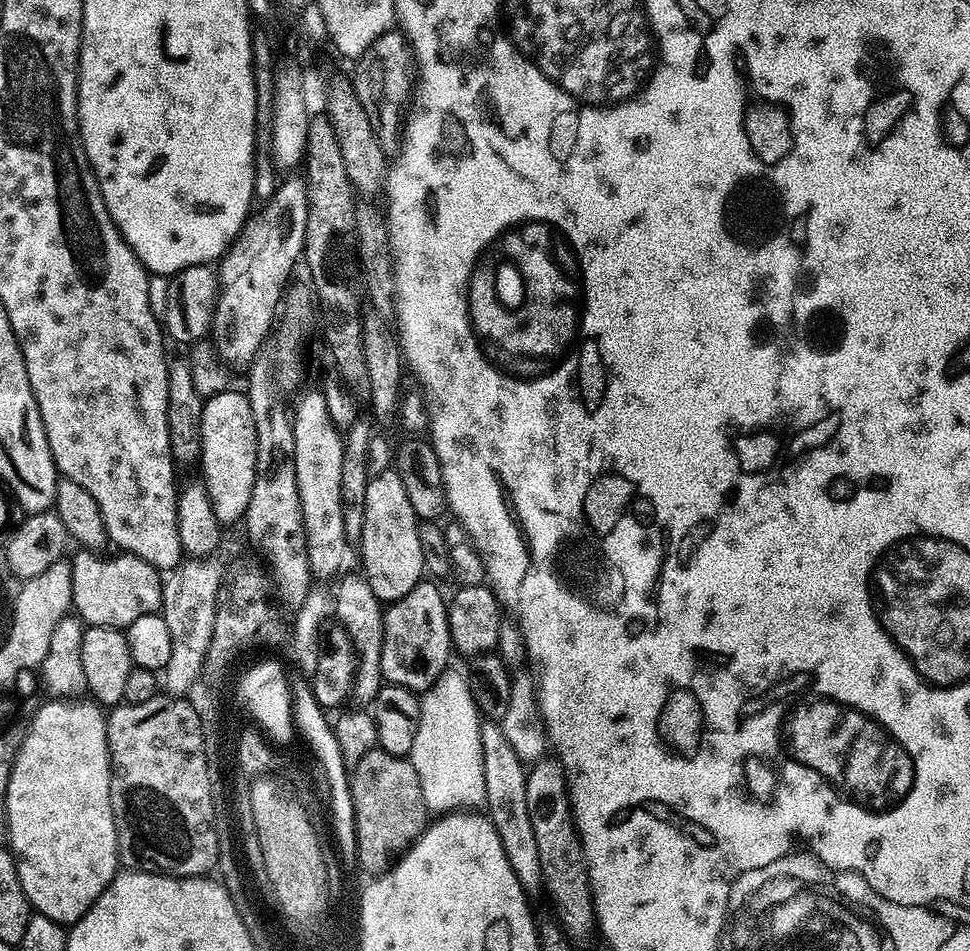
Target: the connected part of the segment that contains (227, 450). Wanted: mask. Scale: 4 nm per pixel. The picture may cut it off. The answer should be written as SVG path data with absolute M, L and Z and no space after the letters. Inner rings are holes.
M243 391L219 392L207 397L202 410L202 442L200 462L202 483L210 498L210 506L222 526L240 524L250 504L250 494L255 480L255 440L254 417L250 402Z

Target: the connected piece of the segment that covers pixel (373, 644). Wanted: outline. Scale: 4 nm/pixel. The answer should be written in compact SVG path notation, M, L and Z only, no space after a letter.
M363 575L339 577L340 585L334 592L334 616L338 619L339 627L346 630L346 634L352 640L356 651L356 677L352 680L351 695L361 700L361 705L371 705L372 699L378 694L378 690L385 683L382 674L382 638L384 637L384 608L382 602L370 590L370 586L364 581Z

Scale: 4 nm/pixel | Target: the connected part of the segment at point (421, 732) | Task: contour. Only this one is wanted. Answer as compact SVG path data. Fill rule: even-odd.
M455 666L445 668L442 675L420 696L418 734L414 734L410 759L414 770L418 770L422 798L429 813L443 813L444 800L452 800L455 796L460 799L461 809L480 810L485 807L481 723L482 717L470 694L467 675L461 669L459 672Z

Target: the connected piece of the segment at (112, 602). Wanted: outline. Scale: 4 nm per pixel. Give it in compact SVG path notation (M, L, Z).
M77 551L77 556L70 560L72 566L72 608L75 615L89 628L119 628L127 630L131 624L138 622L151 612L160 612L162 602L161 573L150 562L142 562L142 558L127 554L115 554L109 560L94 552Z

